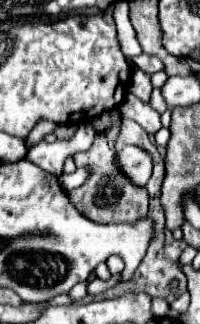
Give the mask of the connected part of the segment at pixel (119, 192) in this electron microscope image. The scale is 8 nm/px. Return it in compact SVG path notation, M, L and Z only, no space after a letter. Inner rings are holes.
M121 120L117 122L117 126L109 128L109 134L97 134L93 146L87 152L79 152L73 156L78 168L85 166L91 168L91 175L83 182L83 186L71 192L69 198L83 216L87 216L93 222L101 222L101 224L137 222L137 218L143 218L147 214L147 206L149 206L147 190L143 186L129 182L129 178L123 174L123 170L119 168L115 160L115 154L117 154L115 140L119 136L119 130L121 130ZM109 144L113 144L111 154L109 154Z

